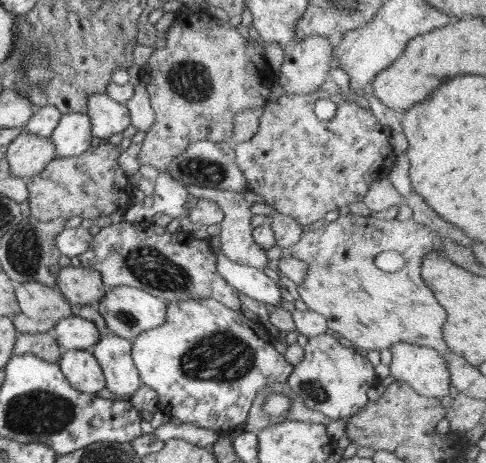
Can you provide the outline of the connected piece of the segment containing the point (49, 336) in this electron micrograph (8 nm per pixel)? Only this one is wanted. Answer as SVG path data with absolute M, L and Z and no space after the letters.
M51 332L19 333L13 354L23 355L26 353L32 353L38 358L56 363L60 360L63 350Z

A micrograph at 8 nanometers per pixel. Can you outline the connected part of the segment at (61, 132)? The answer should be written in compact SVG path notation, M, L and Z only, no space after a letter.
M79 112L68 113L61 115L61 119L57 124L57 127L53 130L50 138L55 144L54 150L56 150L57 157L76 157L86 152L90 148L90 142L92 142L92 125L90 117L87 114Z

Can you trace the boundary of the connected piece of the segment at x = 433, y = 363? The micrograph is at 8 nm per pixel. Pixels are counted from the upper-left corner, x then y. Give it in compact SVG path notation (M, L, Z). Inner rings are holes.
M399 342L390 349L392 360L389 368L395 379L407 382L418 394L427 397L441 399L444 395L454 396L447 362L435 348Z

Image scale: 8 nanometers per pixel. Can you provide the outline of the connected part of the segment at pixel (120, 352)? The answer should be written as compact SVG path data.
M105 334L91 349L103 370L106 388L118 398L130 399L142 384L131 348L131 341L115 334Z

